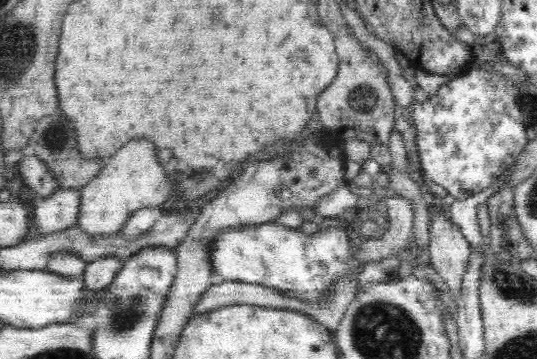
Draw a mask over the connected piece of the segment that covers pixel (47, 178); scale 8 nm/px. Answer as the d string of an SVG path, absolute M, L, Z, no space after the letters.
M28 153L16 163L16 168L25 184L36 197L45 198L59 189L48 167L34 154Z

